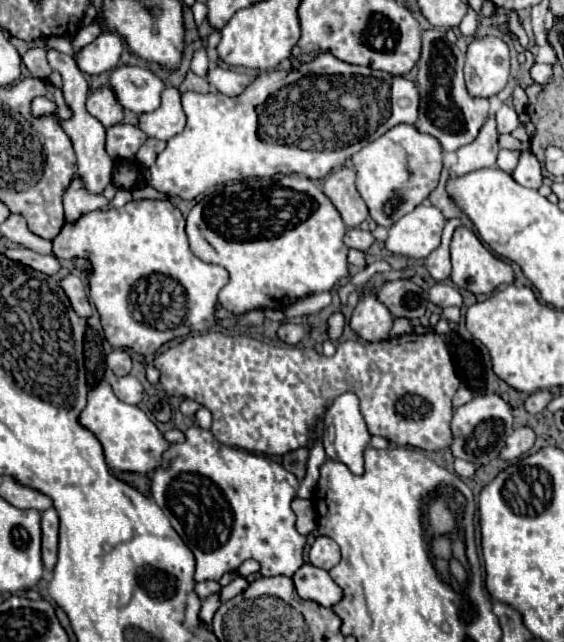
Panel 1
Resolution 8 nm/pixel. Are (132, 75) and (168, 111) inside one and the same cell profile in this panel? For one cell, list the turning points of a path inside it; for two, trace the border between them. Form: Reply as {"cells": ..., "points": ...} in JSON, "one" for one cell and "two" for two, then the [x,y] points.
{"cells":"two","points":[[139,116],[142,113],[155,111],[156,109],[158,109],[158,107],[160,107],[162,91],[164,91],[165,88]]}

